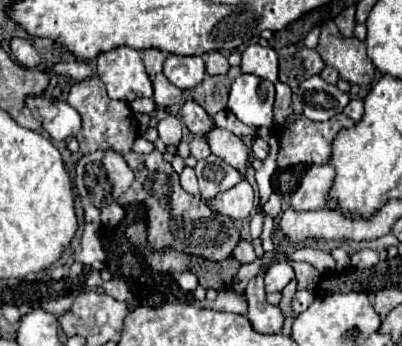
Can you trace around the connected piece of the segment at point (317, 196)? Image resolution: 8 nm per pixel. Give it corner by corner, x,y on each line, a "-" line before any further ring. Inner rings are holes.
331,164
311,166
303,176
299,188
291,194
291,208
297,212
323,210
333,176
335,176
335,170

